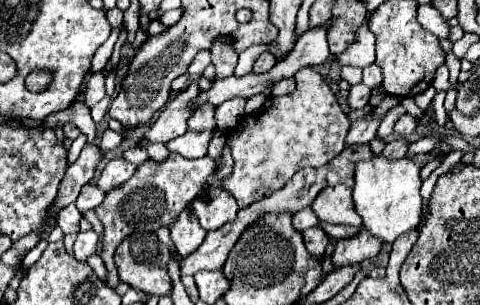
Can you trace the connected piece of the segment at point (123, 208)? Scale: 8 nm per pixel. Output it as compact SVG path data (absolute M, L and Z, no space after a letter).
M171 153L165 163L153 163L147 159L139 165L137 175L133 175L119 189L113 189L113 193L107 193L105 201L95 209L95 213L103 223L101 257L108 269L105 283L109 287L115 289L120 282L113 259L115 247L133 231L157 231L159 227L169 227L169 223L173 223L173 219L177 219L177 215L203 191L203 185L213 171L215 161L211 157L185 159Z

